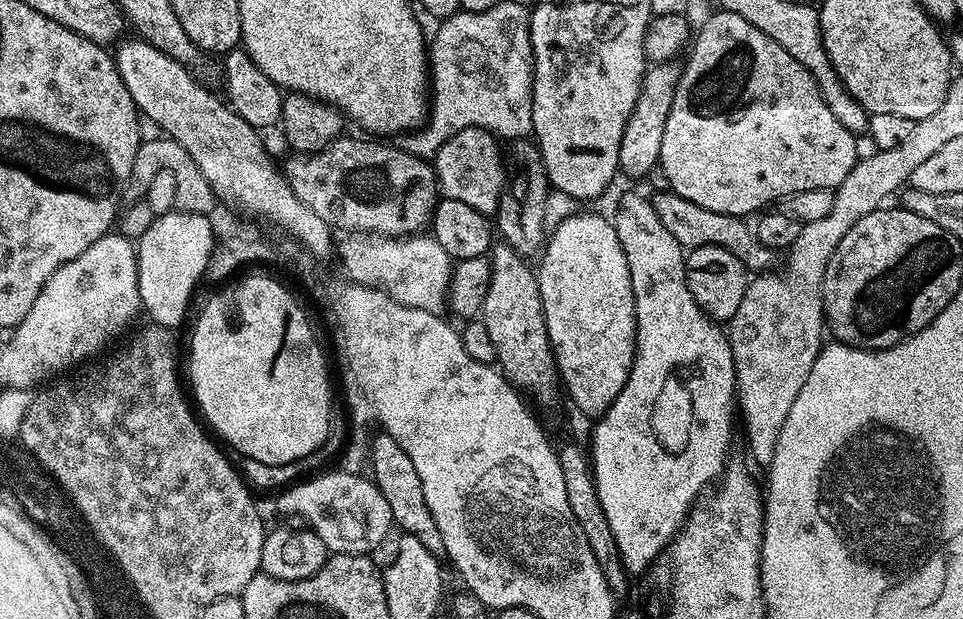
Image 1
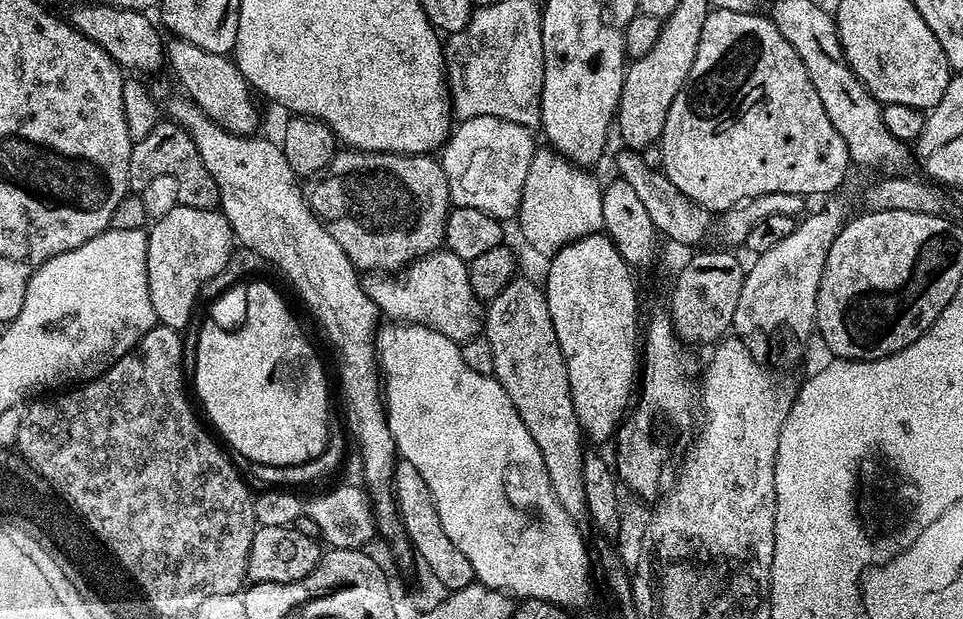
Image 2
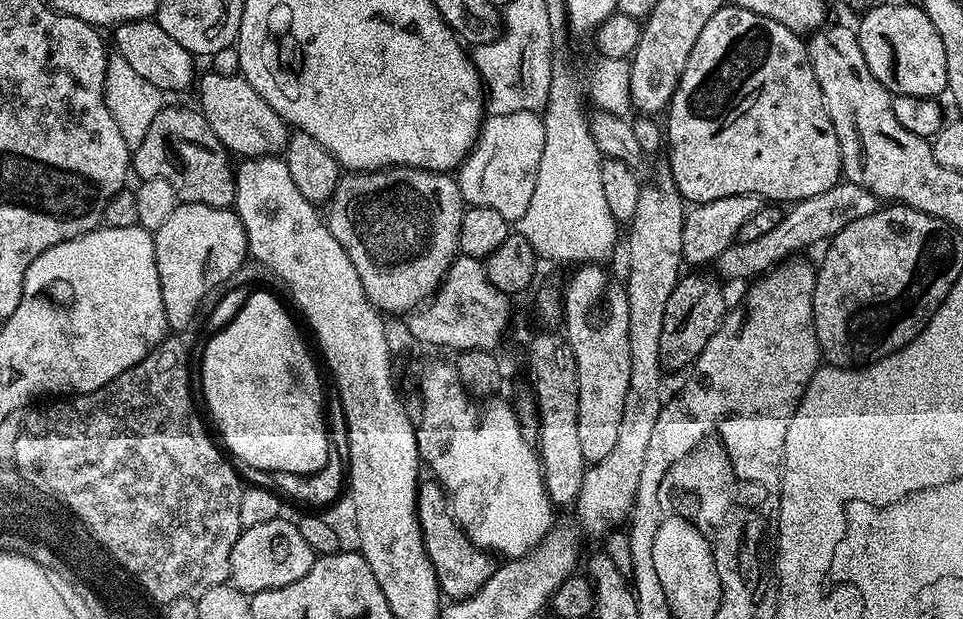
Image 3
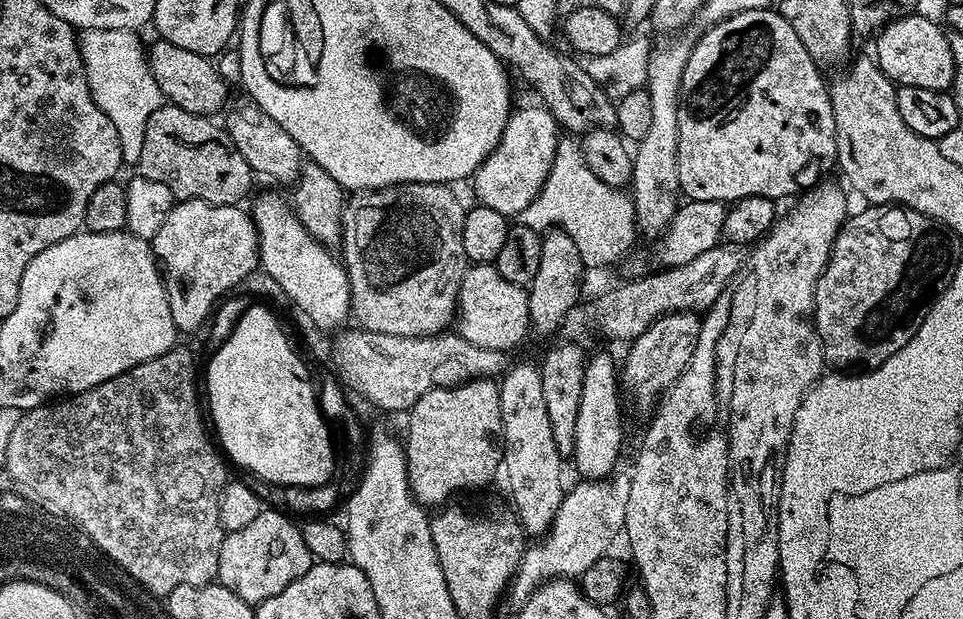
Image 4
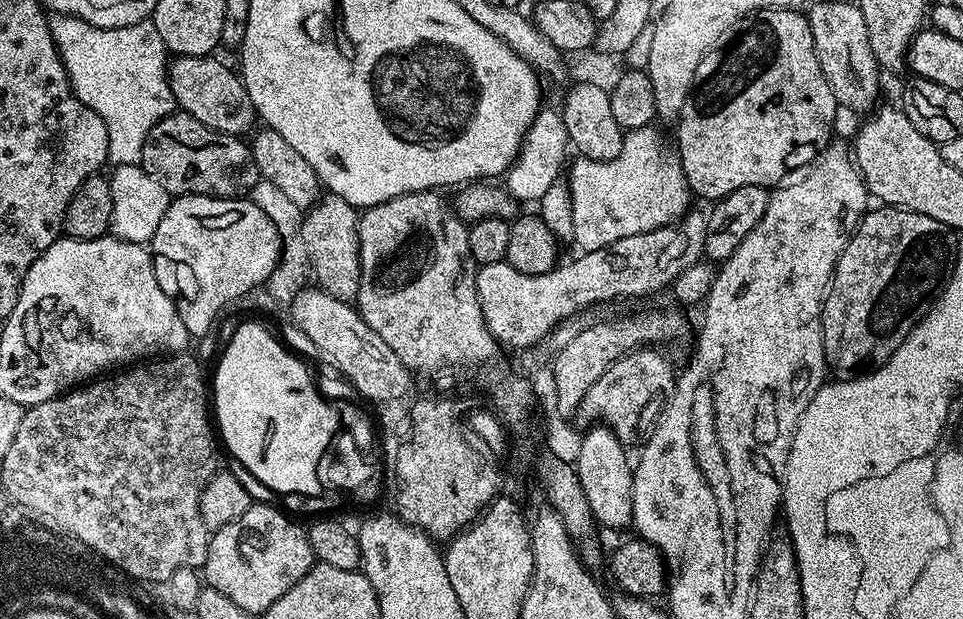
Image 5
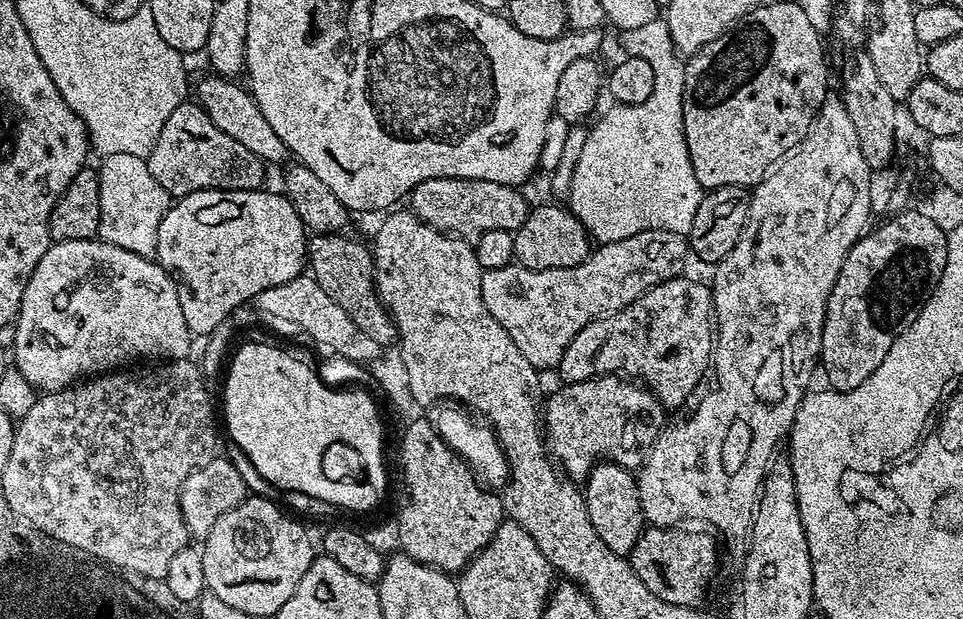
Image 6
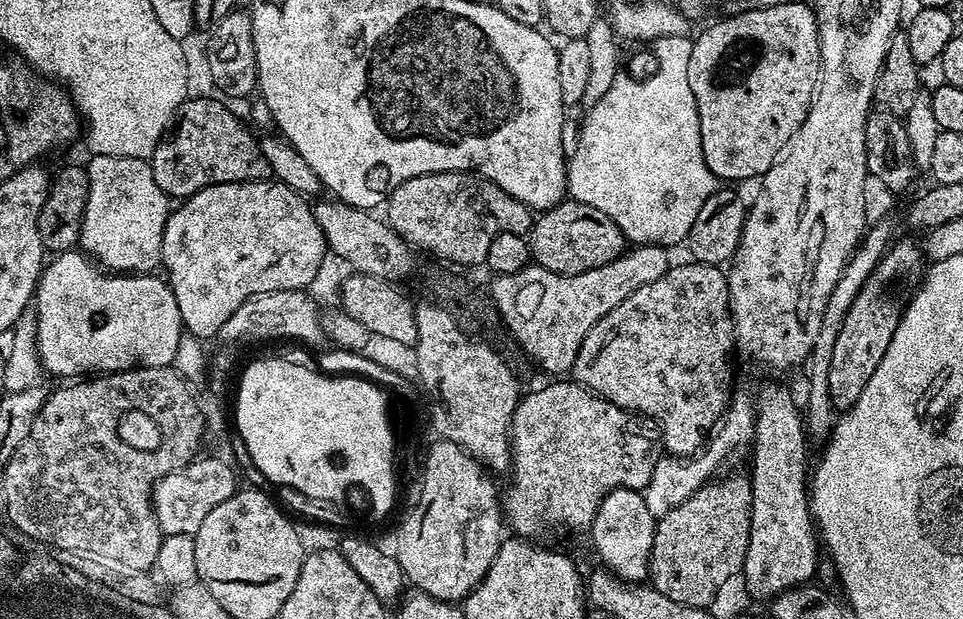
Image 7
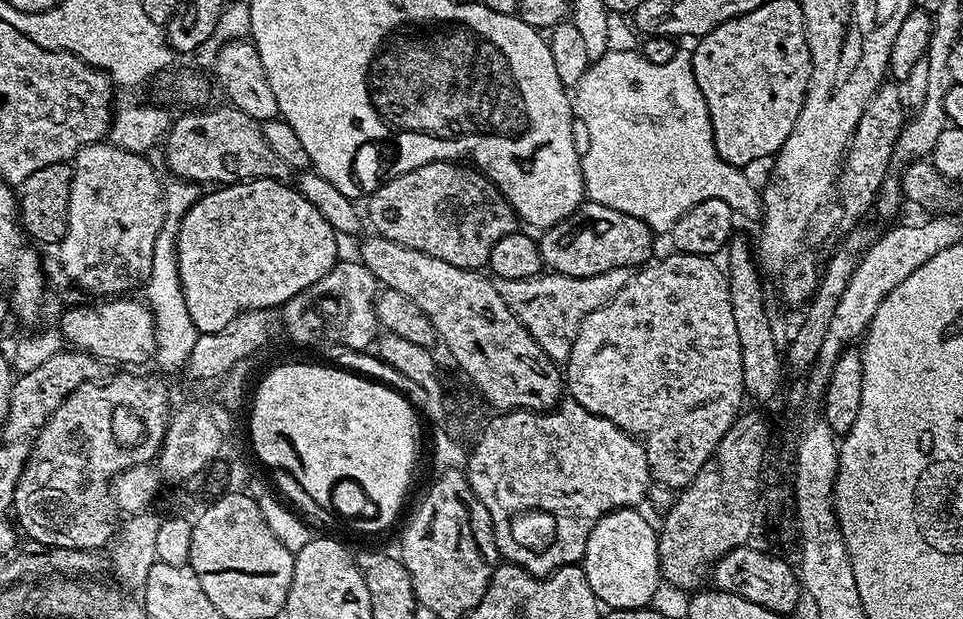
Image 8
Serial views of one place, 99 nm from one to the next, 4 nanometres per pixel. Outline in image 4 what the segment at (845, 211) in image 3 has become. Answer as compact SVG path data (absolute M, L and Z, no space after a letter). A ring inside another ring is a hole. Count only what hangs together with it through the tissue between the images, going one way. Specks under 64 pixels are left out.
M721 242L710 250L698 254L686 266L664 268L653 276L644 276L641 280L632 280L621 288L612 288L593 300L585 299L577 302L560 323L559 335L568 342L583 341L583 336L593 332L596 336L605 336L608 340L637 340L643 332L647 332L655 320L671 312L695 312L703 314L732 283L732 279L740 273L742 263L741 249Z

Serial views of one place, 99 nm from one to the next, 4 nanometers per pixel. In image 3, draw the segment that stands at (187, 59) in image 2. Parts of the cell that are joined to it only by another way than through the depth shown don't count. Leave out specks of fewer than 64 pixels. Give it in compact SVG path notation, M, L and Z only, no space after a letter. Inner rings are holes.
M201 71L198 88L199 84L199 111L204 113L206 122L210 122L210 130L218 134L218 142L222 142L229 153L240 158L280 156L288 147L289 125L284 123L284 119L268 105L266 98L262 98L262 94L258 94L258 90L254 90L254 86L250 86L250 82L243 76Z

